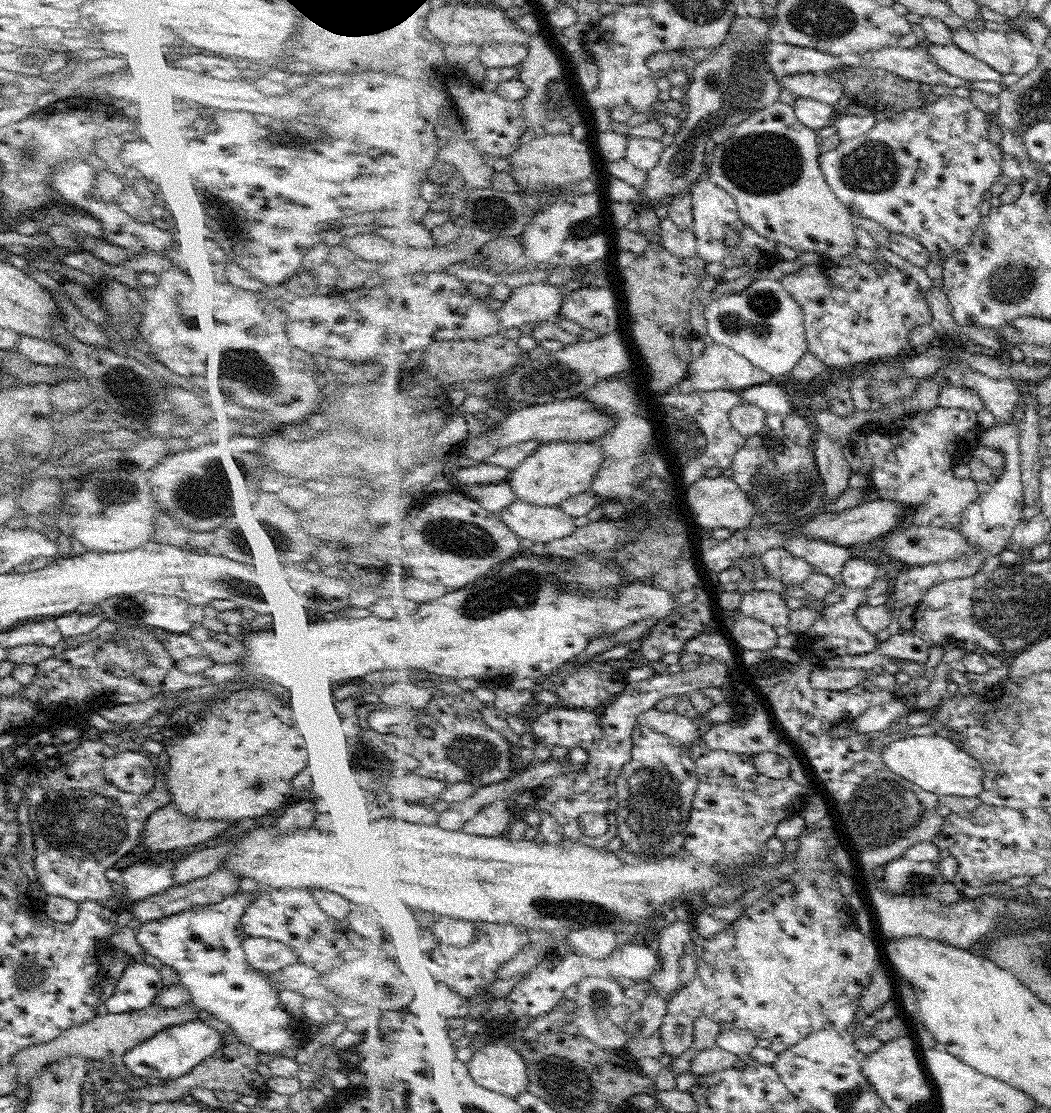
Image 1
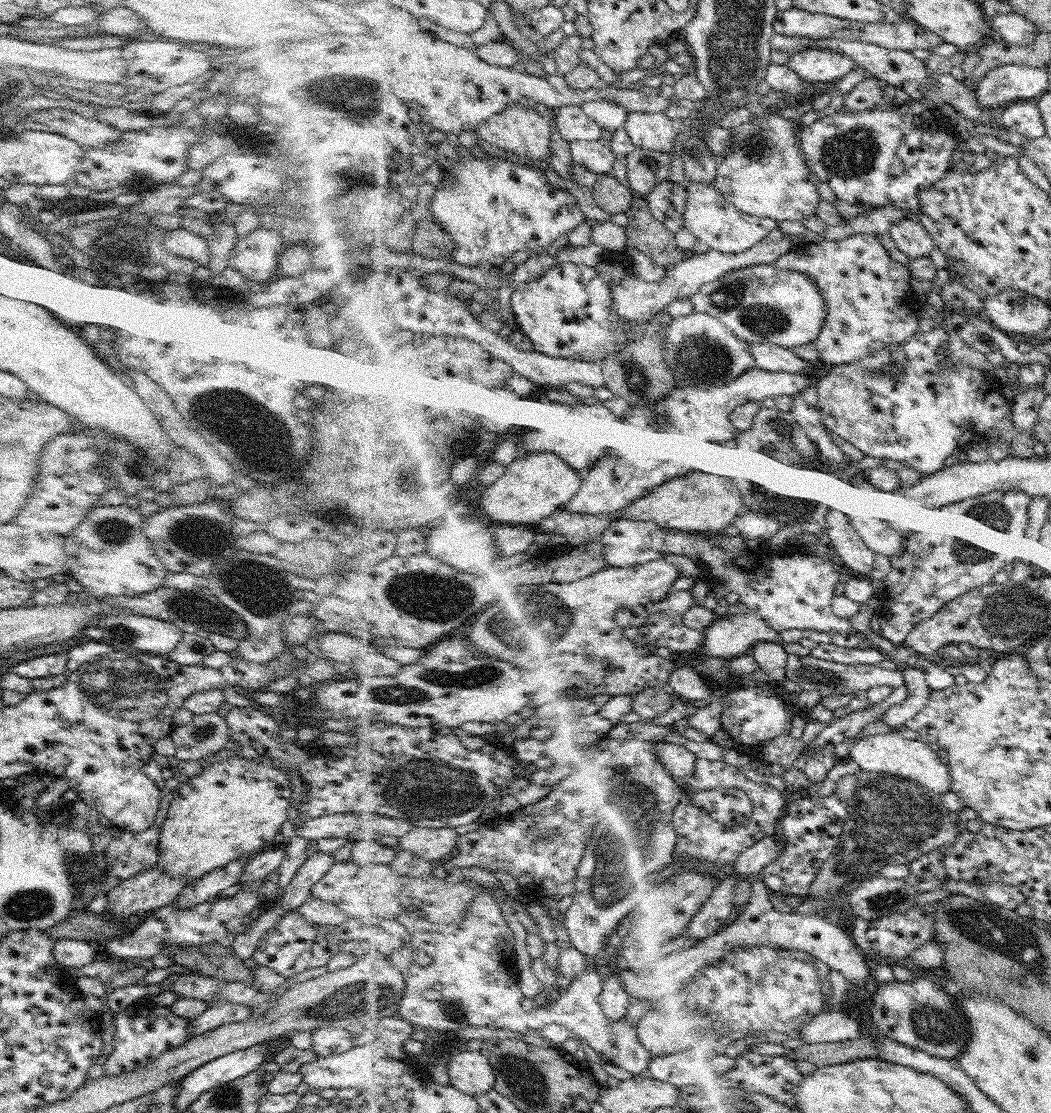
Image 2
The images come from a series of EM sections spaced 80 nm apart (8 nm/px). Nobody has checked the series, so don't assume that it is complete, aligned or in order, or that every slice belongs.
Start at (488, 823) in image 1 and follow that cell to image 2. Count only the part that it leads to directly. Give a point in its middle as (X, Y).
(433, 844)

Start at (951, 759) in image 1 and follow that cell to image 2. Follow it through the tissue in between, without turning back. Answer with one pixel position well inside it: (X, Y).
(892, 753)

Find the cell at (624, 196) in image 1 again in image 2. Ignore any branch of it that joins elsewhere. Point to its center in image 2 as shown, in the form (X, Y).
(590, 156)

